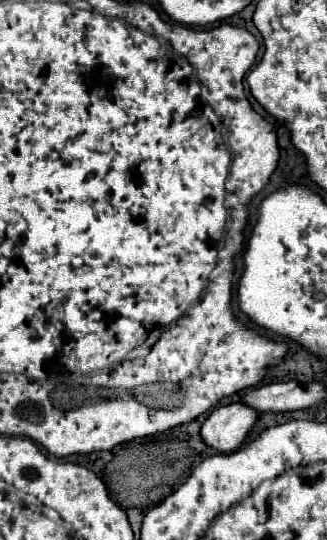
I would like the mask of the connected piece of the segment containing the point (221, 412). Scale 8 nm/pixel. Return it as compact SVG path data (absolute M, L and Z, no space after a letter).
M233 402L221 408L215 408L201 428L203 440L221 452L237 450L247 434L257 424L259 412L243 402Z

